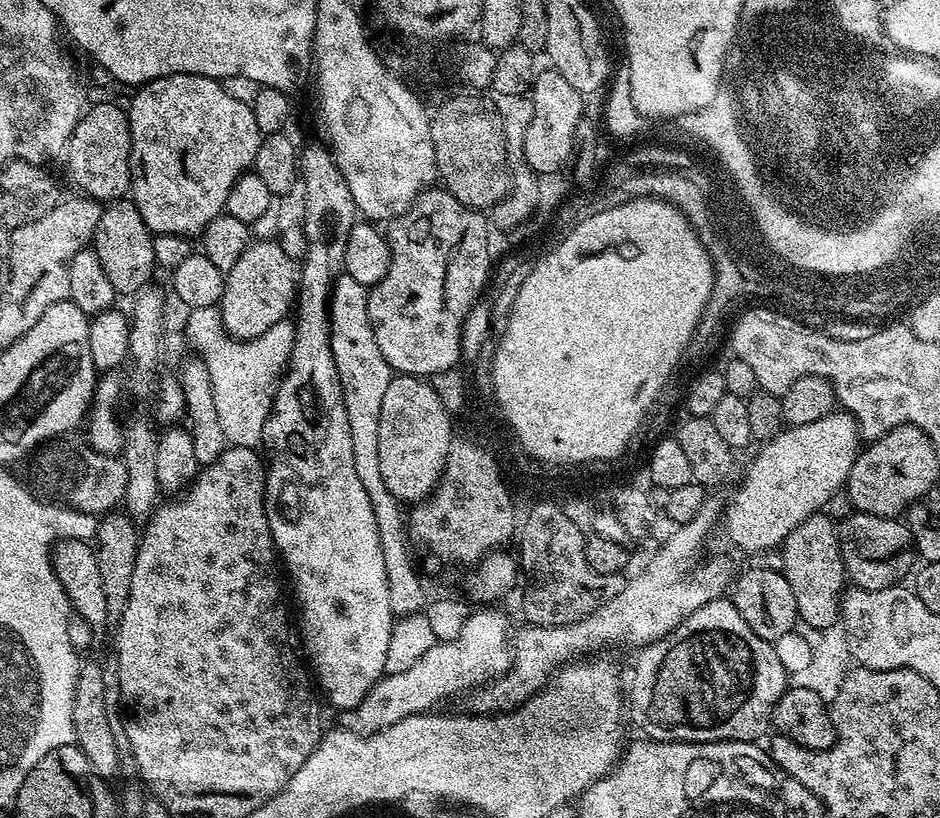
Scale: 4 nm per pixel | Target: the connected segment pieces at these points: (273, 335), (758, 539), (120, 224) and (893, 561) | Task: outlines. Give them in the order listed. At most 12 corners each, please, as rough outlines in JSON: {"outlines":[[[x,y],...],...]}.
{"outlines":[[[217,307],[187,315],[225,441],[256,448],[293,350],[285,318],[229,335]],[[847,410],[785,427],[722,512],[748,552],[779,549],[845,487]],[[131,198],[101,207],[90,246],[117,294],[157,267]],[[853,511],[839,521],[847,579],[899,585],[914,560],[903,519]]]}

